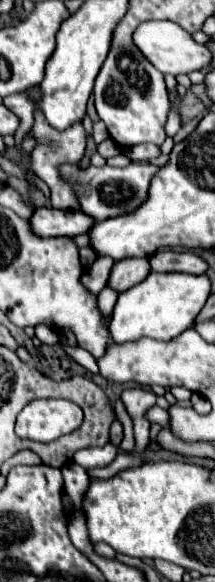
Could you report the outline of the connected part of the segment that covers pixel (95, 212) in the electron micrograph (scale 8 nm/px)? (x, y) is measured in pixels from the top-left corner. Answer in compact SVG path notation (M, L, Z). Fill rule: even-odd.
M131 162L125 168L91 166L87 170L77 168L77 166L65 166L65 168L61 168L61 172L63 172L63 176L69 176L69 180L73 180L73 184L77 184L77 192L81 194L79 200L81 200L83 212L95 220L107 220L107 218L135 212L147 200L151 180L159 172L159 166L153 166L149 162L143 162L143 164Z

